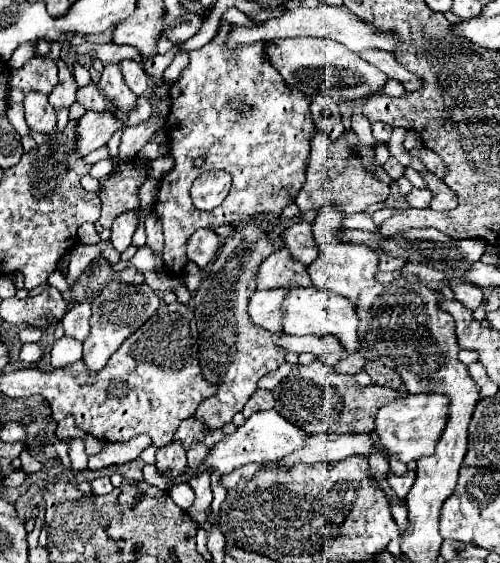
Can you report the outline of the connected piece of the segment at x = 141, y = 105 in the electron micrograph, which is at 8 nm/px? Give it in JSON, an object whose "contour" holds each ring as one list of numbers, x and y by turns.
{"contour":[[139,97,137,100,135,110,133,110,133,112,131,112,131,116,127,118,126,125,135,126,135,124,139,124,139,122,147,120,147,118,149,118,149,114,151,114,151,110,152,108,148,97]]}

